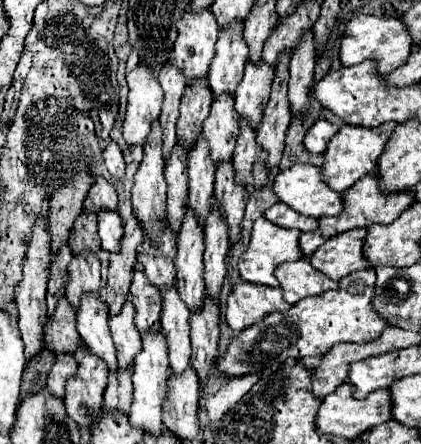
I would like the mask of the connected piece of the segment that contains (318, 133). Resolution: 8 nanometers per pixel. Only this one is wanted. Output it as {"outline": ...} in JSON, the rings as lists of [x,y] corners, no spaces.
{"outline":[[[317,120],[317,122],[311,126],[311,130],[307,132],[303,144],[305,144],[305,148],[307,148],[309,152],[321,154],[321,152],[327,150],[329,140],[331,140],[337,132],[339,132],[339,126],[327,122],[327,120]]]}

